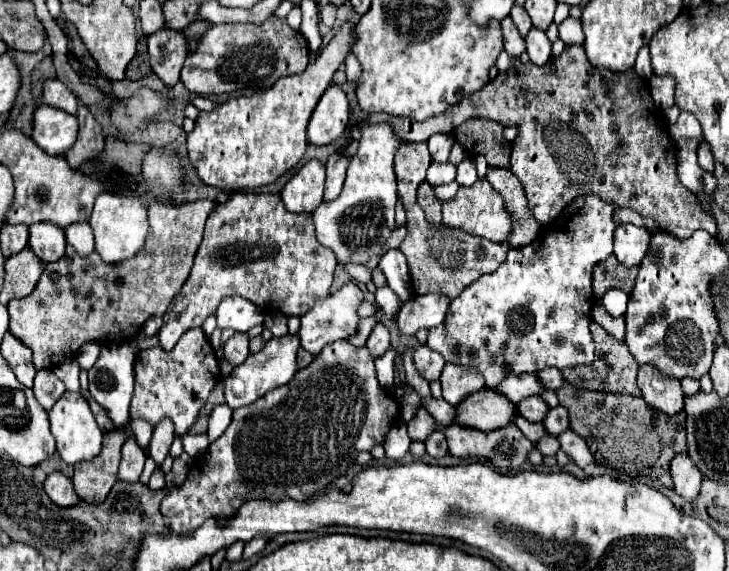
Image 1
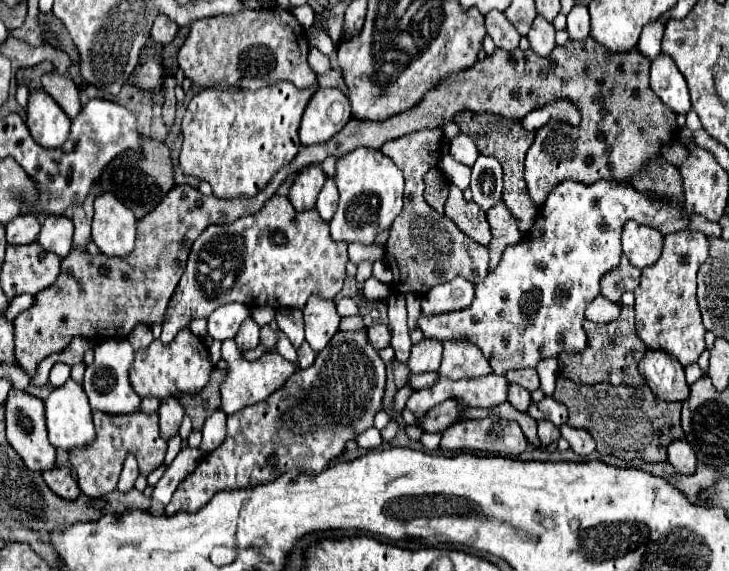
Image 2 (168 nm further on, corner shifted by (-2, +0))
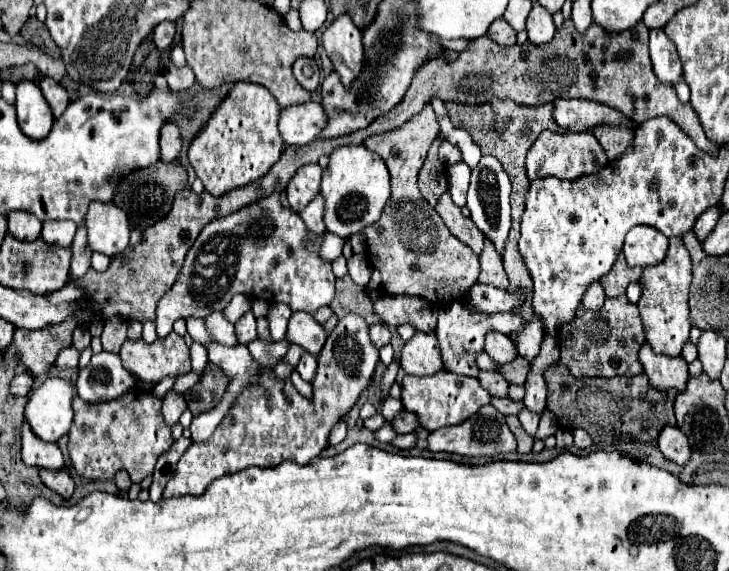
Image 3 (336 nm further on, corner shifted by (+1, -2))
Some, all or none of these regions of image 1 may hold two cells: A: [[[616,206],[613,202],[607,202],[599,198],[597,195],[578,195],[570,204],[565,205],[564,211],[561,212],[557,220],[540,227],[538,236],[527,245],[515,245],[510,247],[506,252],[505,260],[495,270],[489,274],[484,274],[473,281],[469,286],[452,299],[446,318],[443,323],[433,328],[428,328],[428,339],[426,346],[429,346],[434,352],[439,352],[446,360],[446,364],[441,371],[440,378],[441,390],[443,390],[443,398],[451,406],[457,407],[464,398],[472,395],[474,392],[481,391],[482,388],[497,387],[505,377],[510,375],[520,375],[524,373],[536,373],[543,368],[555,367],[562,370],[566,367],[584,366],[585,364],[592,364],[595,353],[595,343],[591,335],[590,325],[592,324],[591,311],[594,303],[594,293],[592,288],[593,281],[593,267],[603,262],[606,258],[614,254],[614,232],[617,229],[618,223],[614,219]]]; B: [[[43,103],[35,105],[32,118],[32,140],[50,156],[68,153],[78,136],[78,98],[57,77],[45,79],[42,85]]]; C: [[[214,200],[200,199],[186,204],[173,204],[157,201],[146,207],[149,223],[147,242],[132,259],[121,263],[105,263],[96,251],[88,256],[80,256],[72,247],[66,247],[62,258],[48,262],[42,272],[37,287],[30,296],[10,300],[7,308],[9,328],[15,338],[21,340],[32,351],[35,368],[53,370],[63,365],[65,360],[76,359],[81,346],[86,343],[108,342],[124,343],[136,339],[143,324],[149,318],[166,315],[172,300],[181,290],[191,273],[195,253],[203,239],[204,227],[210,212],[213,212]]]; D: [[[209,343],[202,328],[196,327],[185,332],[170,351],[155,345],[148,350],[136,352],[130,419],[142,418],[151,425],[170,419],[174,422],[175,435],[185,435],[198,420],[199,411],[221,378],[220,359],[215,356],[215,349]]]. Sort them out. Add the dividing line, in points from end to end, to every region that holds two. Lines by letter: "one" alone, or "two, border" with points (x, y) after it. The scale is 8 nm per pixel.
A: two, border (446, 361), (449, 360), (460, 366), (475, 368), (481, 374), (486, 386)
B: two, border (43, 103), (59, 108), (75, 115)
C: one
D: one

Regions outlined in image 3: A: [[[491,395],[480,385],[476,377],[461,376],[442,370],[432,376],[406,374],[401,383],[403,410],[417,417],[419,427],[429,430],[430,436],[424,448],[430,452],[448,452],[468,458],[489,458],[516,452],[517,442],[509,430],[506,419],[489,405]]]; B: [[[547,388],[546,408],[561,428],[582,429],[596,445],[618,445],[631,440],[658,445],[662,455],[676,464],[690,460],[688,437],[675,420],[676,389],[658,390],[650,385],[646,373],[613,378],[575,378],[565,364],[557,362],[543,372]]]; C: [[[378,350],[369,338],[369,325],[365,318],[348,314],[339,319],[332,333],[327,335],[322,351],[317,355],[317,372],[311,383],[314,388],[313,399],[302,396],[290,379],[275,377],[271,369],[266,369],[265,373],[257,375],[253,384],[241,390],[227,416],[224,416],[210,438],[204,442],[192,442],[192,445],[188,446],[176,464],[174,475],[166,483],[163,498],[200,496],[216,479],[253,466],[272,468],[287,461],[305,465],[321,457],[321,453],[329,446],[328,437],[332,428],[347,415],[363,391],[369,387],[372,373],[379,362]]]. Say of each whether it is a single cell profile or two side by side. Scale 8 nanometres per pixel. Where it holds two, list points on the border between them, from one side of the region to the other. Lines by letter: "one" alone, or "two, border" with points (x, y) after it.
A: two, border (488, 405), (483, 405), (459, 423), (441, 426), (430, 433)
B: two, border (676, 425), (667, 424), (657, 435), (657, 444)
C: one

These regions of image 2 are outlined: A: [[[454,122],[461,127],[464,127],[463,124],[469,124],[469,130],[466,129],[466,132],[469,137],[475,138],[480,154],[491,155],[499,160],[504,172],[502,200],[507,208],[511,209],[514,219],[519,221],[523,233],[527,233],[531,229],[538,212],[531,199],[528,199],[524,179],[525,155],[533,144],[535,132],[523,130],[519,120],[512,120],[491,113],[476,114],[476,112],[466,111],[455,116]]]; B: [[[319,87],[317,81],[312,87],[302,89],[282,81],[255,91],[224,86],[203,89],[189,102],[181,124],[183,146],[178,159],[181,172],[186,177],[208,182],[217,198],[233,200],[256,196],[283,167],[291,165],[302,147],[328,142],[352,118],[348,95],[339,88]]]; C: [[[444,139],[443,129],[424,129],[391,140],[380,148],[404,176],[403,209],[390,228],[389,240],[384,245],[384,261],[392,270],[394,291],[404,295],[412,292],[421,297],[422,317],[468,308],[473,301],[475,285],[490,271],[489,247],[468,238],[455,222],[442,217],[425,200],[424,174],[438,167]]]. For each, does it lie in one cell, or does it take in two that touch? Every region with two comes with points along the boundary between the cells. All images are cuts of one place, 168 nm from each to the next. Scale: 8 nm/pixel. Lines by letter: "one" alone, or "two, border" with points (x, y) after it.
A: one
B: two, border (319, 88), (306, 103), (305, 110), (300, 119), (298, 139), (302, 146)
C: two, border (474, 285), (468, 279), (456, 276), (444, 283), (438, 283), (421, 297)

